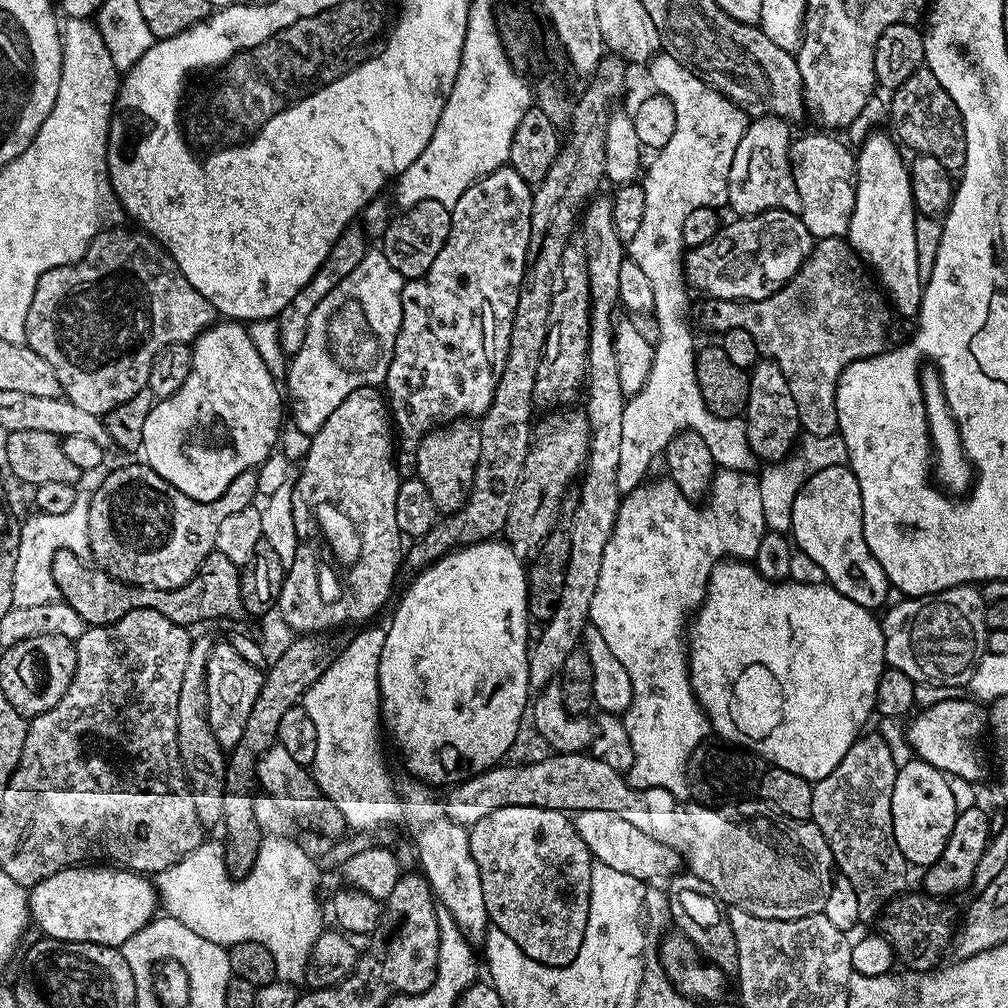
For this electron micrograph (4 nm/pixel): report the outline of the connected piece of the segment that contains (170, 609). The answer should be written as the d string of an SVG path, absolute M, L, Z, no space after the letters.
M213 550L201 566L199 572L190 582L180 588L138 588L134 584L123 584L113 576L107 576L100 568L89 566L83 560L73 559L72 563L72 597L70 603L82 617L85 625L99 626L113 624L118 618L130 614L139 608L158 610L158 614L166 614L170 622L193 626L203 620L216 620L219 616L228 616L231 612L240 612L241 569L226 554Z

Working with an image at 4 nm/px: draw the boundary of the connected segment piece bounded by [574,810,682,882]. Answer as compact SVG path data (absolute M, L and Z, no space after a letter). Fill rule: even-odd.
M582 810L575 813L576 833L586 842L593 861L605 864L613 870L622 870L622 874L630 874L639 880L664 882L681 871L682 857L670 846L658 842L658 838L650 838L650 834L642 834L626 818L618 818L618 814L610 814L610 810Z

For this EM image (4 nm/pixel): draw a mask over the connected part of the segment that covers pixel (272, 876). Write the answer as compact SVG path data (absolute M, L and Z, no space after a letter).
M272 836L261 843L251 869L240 880L228 877L230 864L223 843L199 844L174 866L155 873L158 904L182 926L215 944L231 946L253 940L274 954L276 979L299 985L304 980L314 942L325 931L316 887L320 876L312 856L300 844Z

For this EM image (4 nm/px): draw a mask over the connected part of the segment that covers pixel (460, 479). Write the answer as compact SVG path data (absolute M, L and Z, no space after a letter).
M456 418L426 432L415 448L415 475L426 482L426 490L430 490L430 498L434 498L437 513L457 512L468 501L468 495L472 492L478 454L482 450L479 427L471 419Z

